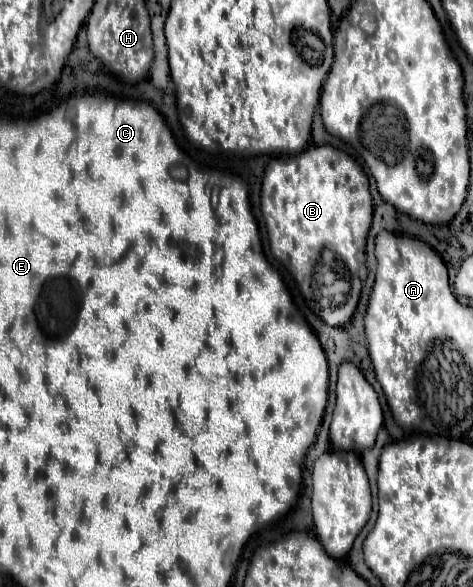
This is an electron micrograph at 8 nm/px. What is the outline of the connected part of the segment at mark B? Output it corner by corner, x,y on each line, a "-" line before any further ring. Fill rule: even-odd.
329,144
309,146
297,156
275,158
263,176
261,212
267,224
271,252
293,274
307,306
327,326
343,328
357,308
363,282
369,274
365,266
365,244
373,218
373,202
369,178
363,168
349,154

